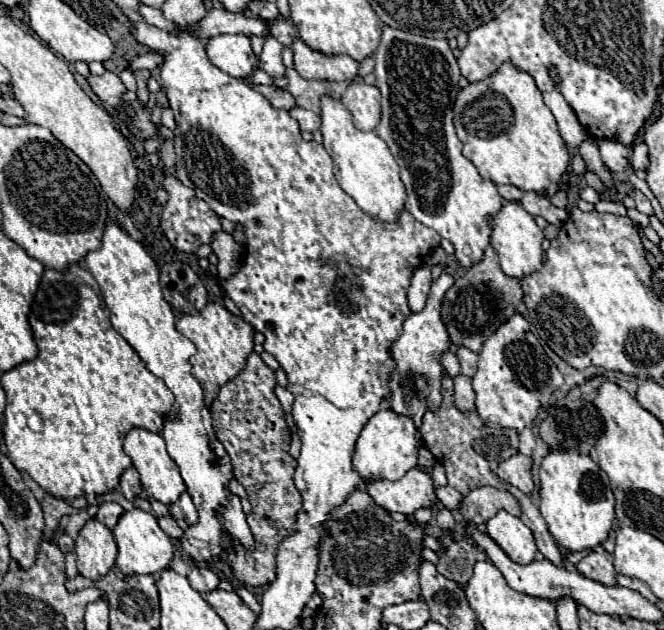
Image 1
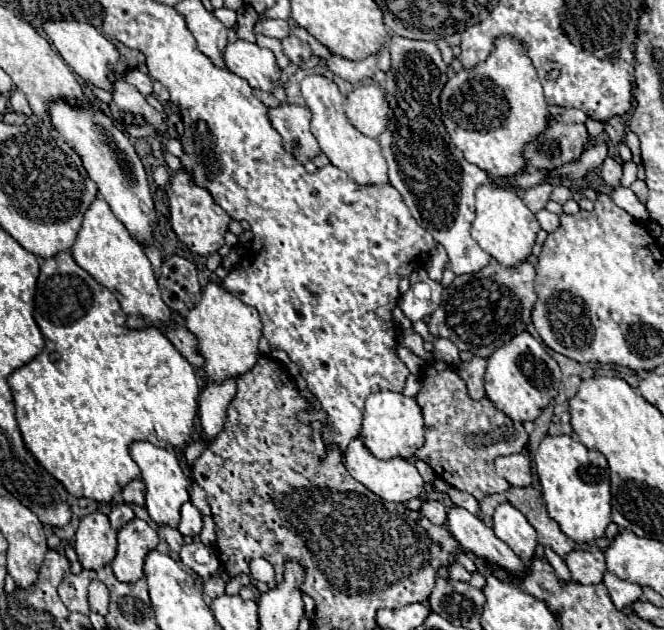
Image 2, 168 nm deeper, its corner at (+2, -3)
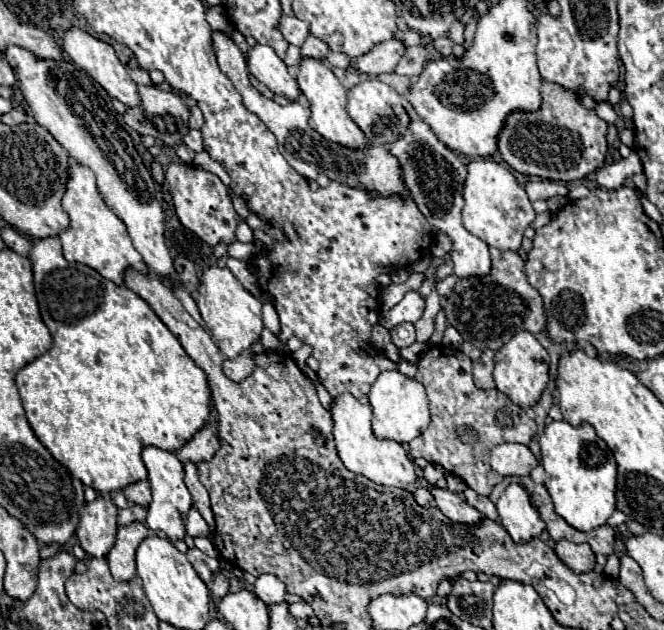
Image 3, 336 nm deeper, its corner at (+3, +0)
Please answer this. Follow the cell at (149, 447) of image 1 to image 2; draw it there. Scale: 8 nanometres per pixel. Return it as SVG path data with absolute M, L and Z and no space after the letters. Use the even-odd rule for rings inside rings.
M133 442L129 446L129 454L141 470L141 480L145 484L145 500L147 500L145 508L147 508L151 520L155 520L159 526L163 526L163 524L177 526L179 524L179 508L183 502L189 500L189 494L187 494L189 482L179 466L177 456L167 452L165 448L151 444L151 442Z

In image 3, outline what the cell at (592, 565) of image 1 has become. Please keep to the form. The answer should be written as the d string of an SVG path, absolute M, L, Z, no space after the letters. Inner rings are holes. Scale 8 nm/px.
M562 539L554 543L554 551L562 559L562 563L566 563L574 573L586 573L594 569L594 563L596 563L594 551L586 543L578 545L578 543Z

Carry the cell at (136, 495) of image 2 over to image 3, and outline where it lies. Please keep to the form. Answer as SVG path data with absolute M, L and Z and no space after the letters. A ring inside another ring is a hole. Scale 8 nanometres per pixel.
M138 481L138 483L132 483L124 489L124 495L126 499L132 503L132 505L142 505L142 507L148 507L150 501L152 501L152 489L150 489L150 483L148 481Z

